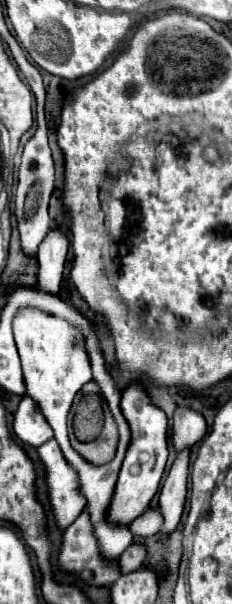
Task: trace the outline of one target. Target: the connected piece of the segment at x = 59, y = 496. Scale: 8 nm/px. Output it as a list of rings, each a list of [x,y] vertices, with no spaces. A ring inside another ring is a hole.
[[[55,439],[41,445],[37,453],[45,467],[45,485],[55,523],[61,531],[65,531],[85,509],[85,499],[79,493],[77,475],[63,459]]]

